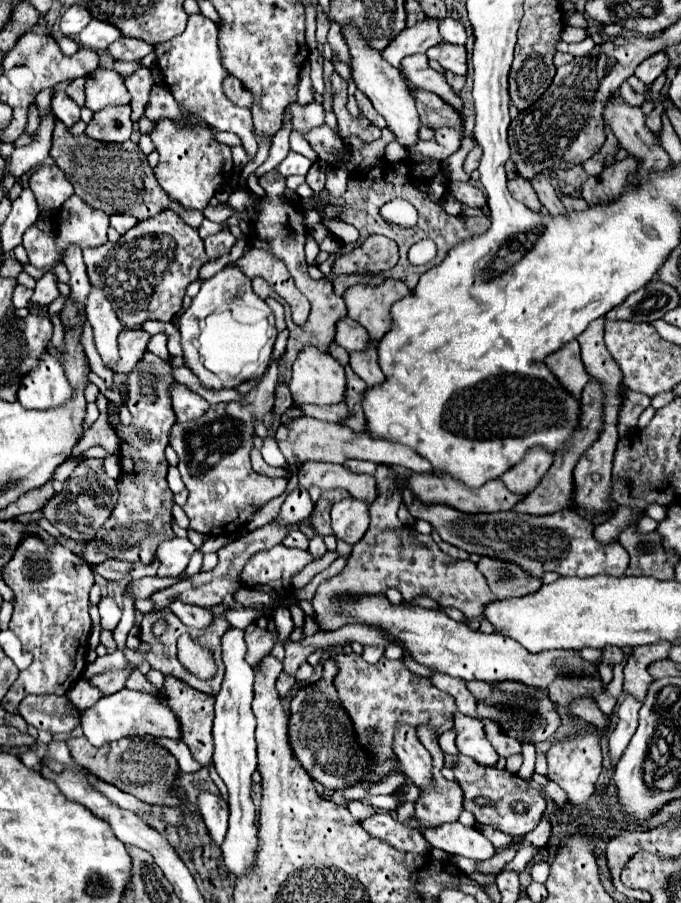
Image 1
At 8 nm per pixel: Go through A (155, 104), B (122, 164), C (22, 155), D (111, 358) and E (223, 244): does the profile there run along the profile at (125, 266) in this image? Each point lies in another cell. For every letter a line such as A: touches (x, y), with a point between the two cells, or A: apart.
A: apart
B: touches (175, 213)
C: apart
D: touches (111, 305)
E: touches (205, 250)

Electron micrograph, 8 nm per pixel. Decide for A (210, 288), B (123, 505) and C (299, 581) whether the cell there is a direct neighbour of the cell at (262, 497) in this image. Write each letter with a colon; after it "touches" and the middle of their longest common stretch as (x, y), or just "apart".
A: touches (264, 369)
B: touches (169, 432)
C: apart

